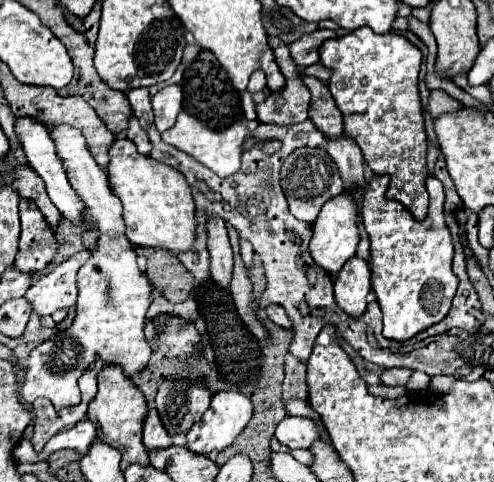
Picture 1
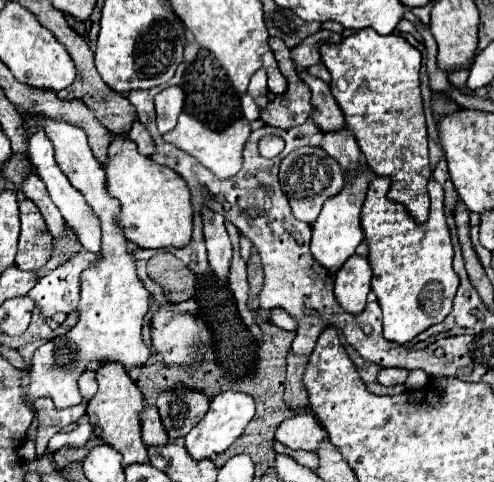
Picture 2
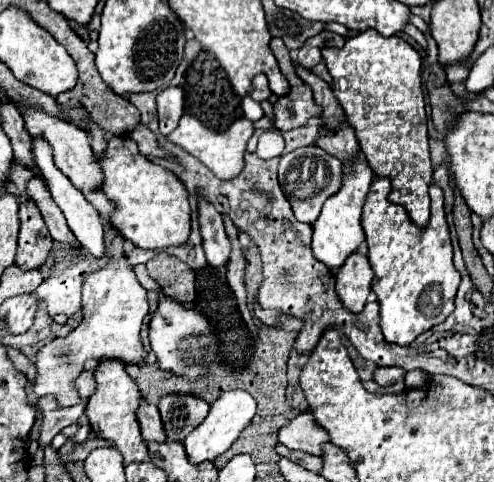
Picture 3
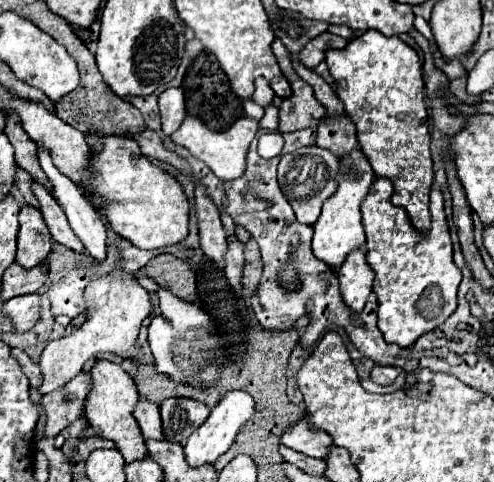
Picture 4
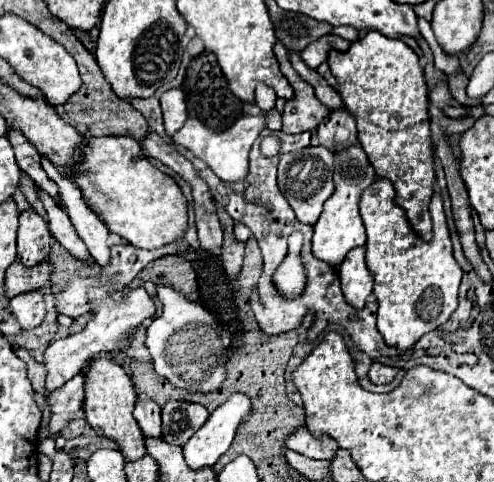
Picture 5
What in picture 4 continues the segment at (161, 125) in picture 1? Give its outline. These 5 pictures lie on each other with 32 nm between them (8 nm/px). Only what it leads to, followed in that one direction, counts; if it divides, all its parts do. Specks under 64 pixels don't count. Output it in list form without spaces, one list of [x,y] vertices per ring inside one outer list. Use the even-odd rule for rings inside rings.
[[[182,88],[164,90],[158,96],[158,106],[160,106],[160,118],[162,118],[162,132],[170,136],[186,116]]]

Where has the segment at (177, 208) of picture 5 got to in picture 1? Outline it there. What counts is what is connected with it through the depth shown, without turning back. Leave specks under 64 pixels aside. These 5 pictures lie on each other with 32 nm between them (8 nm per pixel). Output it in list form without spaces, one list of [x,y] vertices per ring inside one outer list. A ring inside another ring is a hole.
[[[120,136],[110,148],[108,180],[112,192],[122,200],[126,238],[134,246],[152,246],[170,252],[192,248],[196,242],[196,206],[188,182],[176,168],[140,154],[128,138]]]

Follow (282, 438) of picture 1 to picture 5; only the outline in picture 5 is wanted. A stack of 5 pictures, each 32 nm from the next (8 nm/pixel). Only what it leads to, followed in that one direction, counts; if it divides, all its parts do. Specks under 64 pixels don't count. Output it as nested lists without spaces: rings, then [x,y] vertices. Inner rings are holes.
[[[300,426],[290,436],[286,436],[284,444],[286,448],[316,460],[330,460],[334,456],[334,450],[338,448],[336,440],[332,440],[330,436],[316,438],[312,432],[308,432],[306,426]]]

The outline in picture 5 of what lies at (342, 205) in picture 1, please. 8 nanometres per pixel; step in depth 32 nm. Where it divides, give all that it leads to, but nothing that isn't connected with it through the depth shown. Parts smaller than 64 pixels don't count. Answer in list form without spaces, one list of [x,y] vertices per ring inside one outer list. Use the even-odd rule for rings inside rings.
[[[358,144],[350,146],[348,150],[342,150],[340,154],[336,154],[336,170],[334,170],[336,192],[324,202],[324,210],[318,218],[318,222],[314,224],[312,252],[314,252],[316,258],[320,258],[326,264],[338,268],[352,248],[358,248],[358,246],[366,244],[366,232],[364,232],[364,224],[362,224],[362,218],[360,218],[360,212],[358,212],[358,204],[360,204],[362,192],[374,180],[376,180],[376,172],[370,166],[364,150]]]

